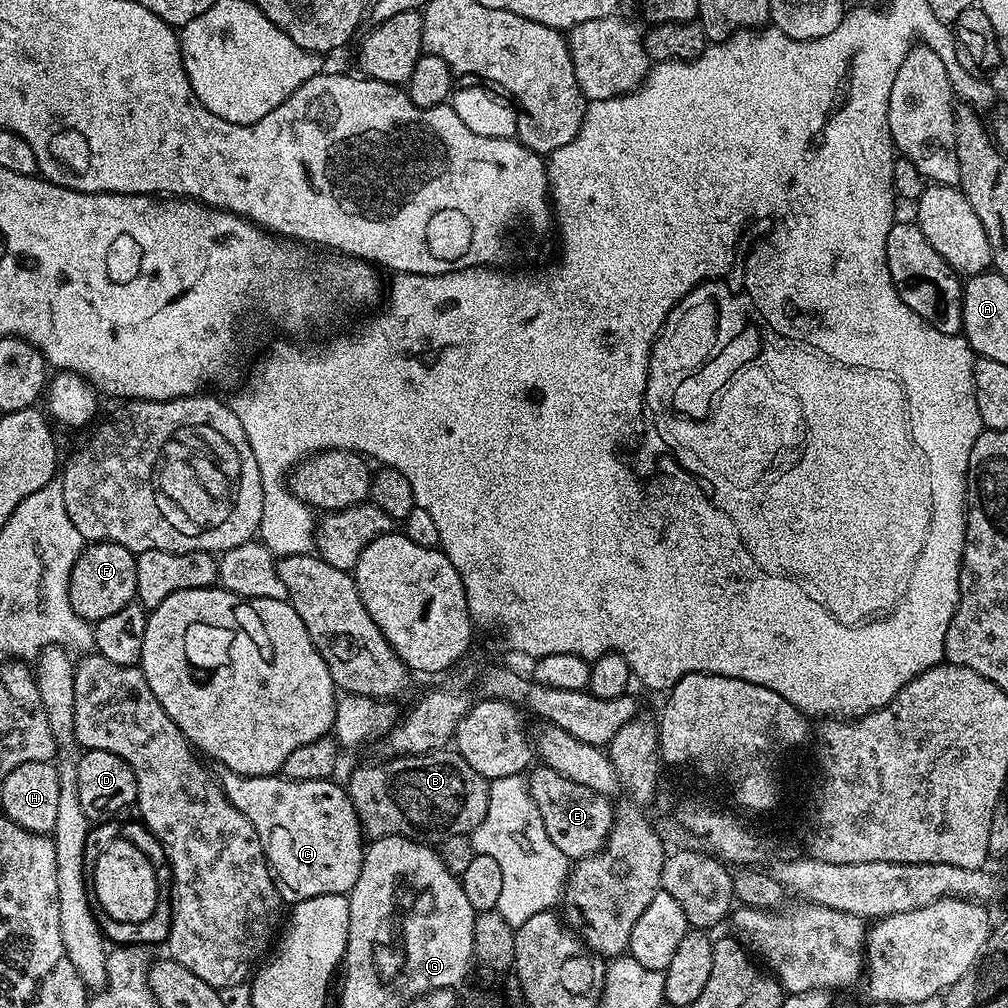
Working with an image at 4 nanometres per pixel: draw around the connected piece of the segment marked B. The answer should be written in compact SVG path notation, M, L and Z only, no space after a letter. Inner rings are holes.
M437 750L435 752L425 752L422 756L394 756L385 759L384 764L364 764L361 768L356 768L352 772L352 777L346 780L348 796L352 800L354 810L360 819L360 826L364 830L365 837L375 838L377 836L405 836L411 840L427 842L433 846L439 845L441 841L453 837L454 835L469 835L486 818L486 806L490 806L490 790L488 789L490 781L482 778L478 770L470 767L470 762L466 762L461 756L457 756L452 750Z

